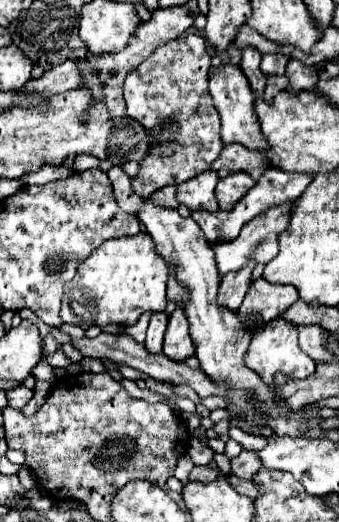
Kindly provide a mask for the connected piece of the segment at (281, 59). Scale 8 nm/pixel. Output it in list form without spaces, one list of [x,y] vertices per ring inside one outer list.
[[[264,54],[262,56],[262,72],[266,76],[274,76],[274,74],[284,74],[284,68],[288,64],[290,58],[282,56],[282,54]]]

